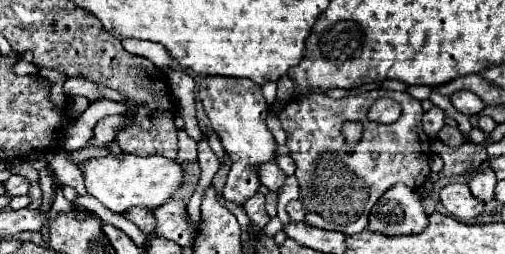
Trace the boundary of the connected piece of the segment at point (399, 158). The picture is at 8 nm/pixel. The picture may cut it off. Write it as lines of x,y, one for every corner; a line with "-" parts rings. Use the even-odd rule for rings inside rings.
372,89
342,99
316,93
312,97
294,97
280,113
282,129
286,131
286,147
296,163
300,183
300,201
306,209
304,223
308,227
340,231
346,235
362,233
368,227
368,213
374,203
396,183
420,189
430,175
430,145
432,139
420,129
420,101
410,93
-
390,97
402,105
402,115
390,125
368,119
368,109
376,99
-
356,119
364,125
362,141
348,153
340,133
342,121

